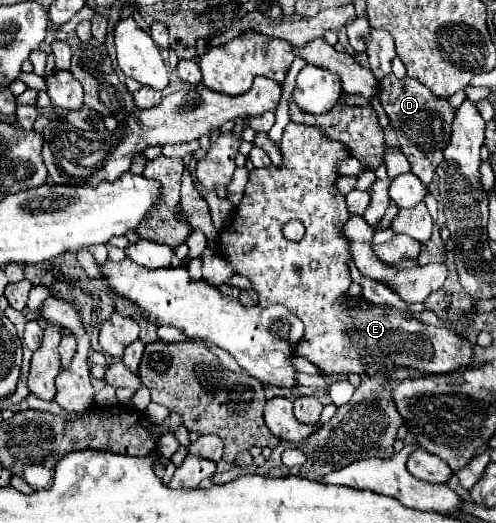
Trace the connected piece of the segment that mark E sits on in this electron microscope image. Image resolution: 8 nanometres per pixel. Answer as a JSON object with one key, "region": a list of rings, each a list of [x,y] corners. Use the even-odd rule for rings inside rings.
{"region":[[[288,123],[280,141],[282,165],[270,165],[264,169],[252,169],[248,177],[248,185],[240,205],[234,211],[232,225],[219,234],[218,251],[222,253],[228,267],[232,267],[238,275],[250,279],[252,289],[258,293],[258,307],[284,305],[294,311],[294,315],[304,323],[304,337],[296,343],[294,353],[306,357],[312,365],[316,365],[324,375],[380,375],[390,373],[400,367],[416,369],[424,375],[442,375],[456,369],[462,369],[470,363],[472,345],[462,335],[430,327],[420,323],[416,317],[400,311],[392,305],[374,305],[364,297],[350,297],[346,291],[352,285],[350,277],[350,239],[344,237],[342,227],[350,219],[346,199],[336,187],[338,165],[346,159],[348,147],[344,143],[332,141],[322,127],[304,125],[304,123]],[[300,219],[306,225],[306,235],[302,241],[292,243],[282,237],[282,225],[286,221]]]}

